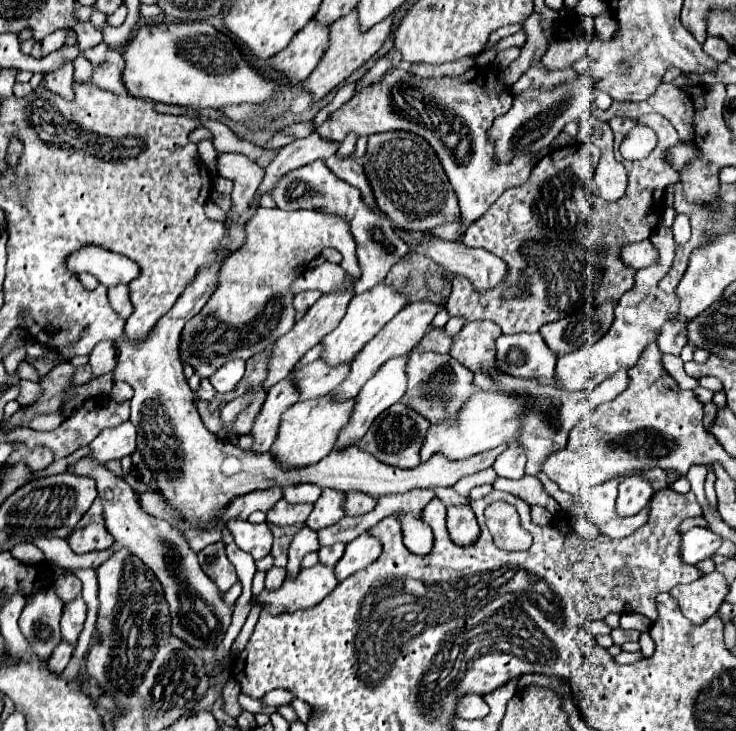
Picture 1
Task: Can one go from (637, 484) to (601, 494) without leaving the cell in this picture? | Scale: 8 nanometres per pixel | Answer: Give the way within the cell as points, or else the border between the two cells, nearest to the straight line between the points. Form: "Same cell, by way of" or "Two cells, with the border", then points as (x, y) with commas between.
Two cells, with the border (618, 481), (616, 511), (617, 516), (619, 516), (619, 518), (628, 518), (631, 516), (635, 516), (640, 511), (642, 511), (644, 507), (649, 505)

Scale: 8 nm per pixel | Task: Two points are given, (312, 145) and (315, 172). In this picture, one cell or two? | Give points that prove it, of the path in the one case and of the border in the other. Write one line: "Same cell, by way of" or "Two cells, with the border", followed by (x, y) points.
Two cells, with the border (269, 194), (280, 180), (280, 177), (288, 173), (288, 171), (309, 165), (318, 159), (325, 160)

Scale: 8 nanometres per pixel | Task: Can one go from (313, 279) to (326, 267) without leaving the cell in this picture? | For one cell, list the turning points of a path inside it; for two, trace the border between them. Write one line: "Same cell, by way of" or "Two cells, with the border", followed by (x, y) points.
Same cell, by way of (317, 273)

